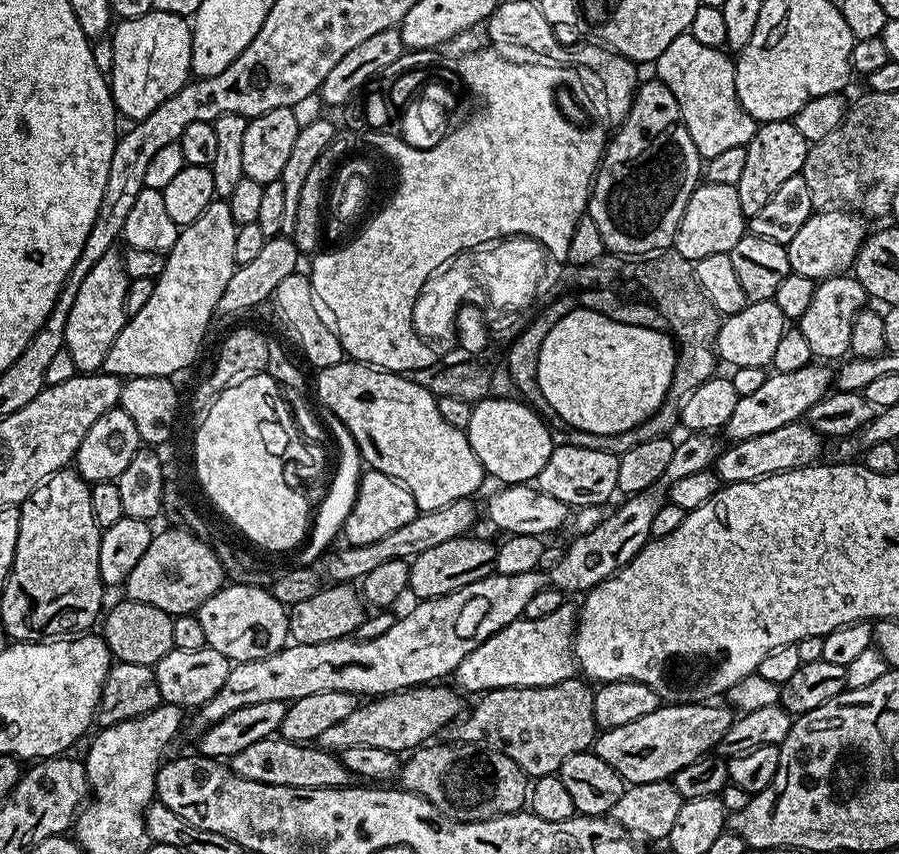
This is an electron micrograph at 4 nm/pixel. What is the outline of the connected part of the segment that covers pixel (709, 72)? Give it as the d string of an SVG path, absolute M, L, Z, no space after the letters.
M689 34L674 38L666 50L654 61L655 75L674 94L682 122L694 138L694 146L704 160L734 150L734 146L747 146L754 138L758 122L738 102L736 93L736 65L733 57L720 48L702 46Z

